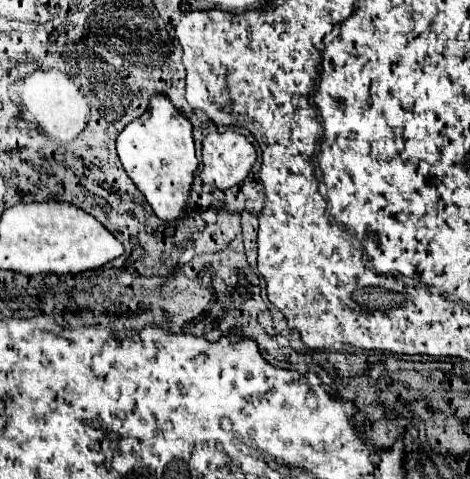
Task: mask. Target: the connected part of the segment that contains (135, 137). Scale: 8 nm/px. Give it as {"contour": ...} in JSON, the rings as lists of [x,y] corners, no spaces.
{"contour":[[[156,94],[150,100],[150,108],[138,120],[130,122],[116,138],[116,150],[126,174],[136,188],[146,196],[146,202],[154,210],[156,218],[164,226],[186,218],[188,198],[192,192],[194,172],[198,172],[198,158],[194,154],[192,124],[184,118],[170,100]]]}

